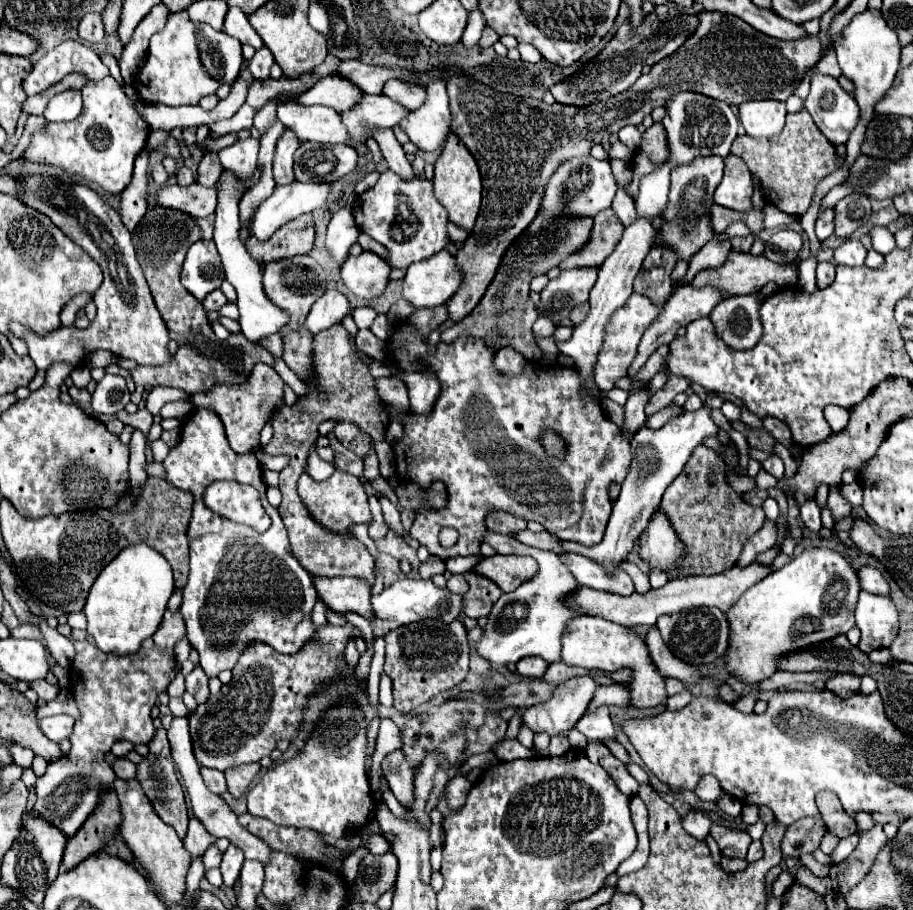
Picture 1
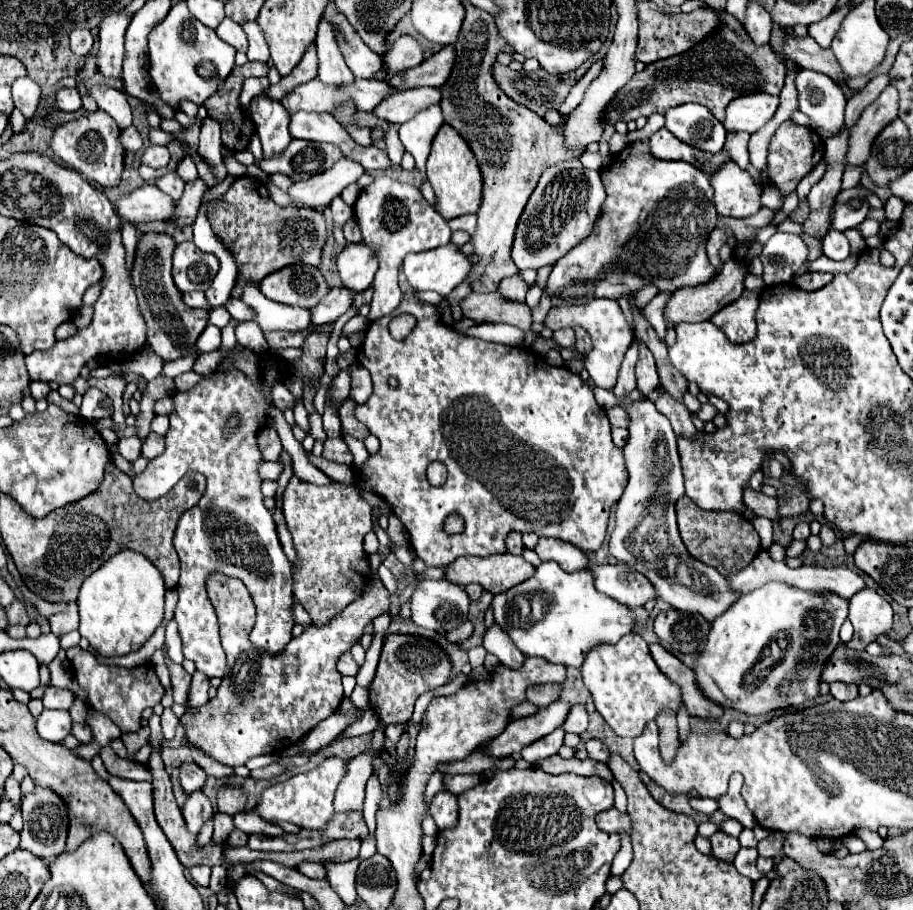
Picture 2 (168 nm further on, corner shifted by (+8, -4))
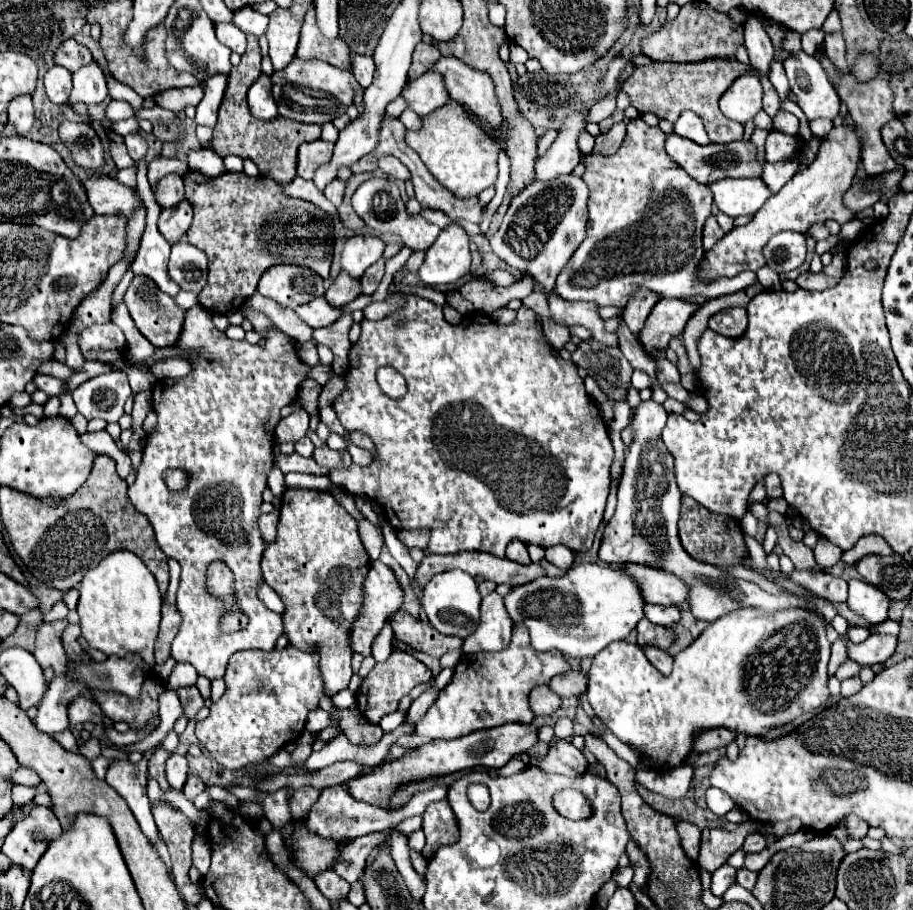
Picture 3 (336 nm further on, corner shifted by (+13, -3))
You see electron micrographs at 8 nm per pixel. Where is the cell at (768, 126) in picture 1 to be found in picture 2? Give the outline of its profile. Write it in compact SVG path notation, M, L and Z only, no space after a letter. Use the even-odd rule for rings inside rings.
M753 92L731 100L727 106L725 128L727 130L745 130L749 134L757 132L777 110L779 98L767 92Z

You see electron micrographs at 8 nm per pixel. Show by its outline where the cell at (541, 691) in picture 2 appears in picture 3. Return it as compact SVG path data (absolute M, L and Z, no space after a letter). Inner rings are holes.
M568 671L566 675L558 675L550 681L550 689L562 697L562 699L568 699L568 697L578 697L586 691L586 675L582 675L580 671Z

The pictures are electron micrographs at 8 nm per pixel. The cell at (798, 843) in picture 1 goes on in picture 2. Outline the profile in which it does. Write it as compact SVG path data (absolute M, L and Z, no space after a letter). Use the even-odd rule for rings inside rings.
M771 832L765 840L757 844L757 852L759 856L765 856L765 858L783 856L783 836L779 832Z

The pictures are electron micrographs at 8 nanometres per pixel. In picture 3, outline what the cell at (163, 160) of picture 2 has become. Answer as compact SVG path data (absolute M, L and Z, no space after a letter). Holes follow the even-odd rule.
M128 135L128 137L124 137L124 143L126 143L126 147L128 147L130 157L132 157L136 163L146 157L148 143L144 141L144 137L140 137L140 135Z

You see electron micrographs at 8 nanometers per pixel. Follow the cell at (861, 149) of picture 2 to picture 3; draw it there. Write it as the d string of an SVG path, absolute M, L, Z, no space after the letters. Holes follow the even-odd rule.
M846 123L840 127L834 127L820 143L820 151L816 159L808 165L806 171L800 171L790 179L778 195L772 195L762 211L754 215L754 219L744 227L734 227L728 235L724 235L712 251L708 251L700 263L700 275L704 279L716 279L716 277L734 277L740 271L758 271L764 265L762 247L768 243L772 235L778 231L798 231L806 233L812 225L824 223L827 220L835 220L841 226L853 220L855 215L846 208L843 195L846 189L852 185L852 179L856 175L856 169L862 159L862 139L858 137L858 131L854 125Z

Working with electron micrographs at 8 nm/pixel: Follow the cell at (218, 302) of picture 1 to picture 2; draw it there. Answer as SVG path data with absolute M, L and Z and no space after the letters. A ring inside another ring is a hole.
M183 292L181 298L191 308L205 308L205 310L209 310L209 304L207 304L203 292Z

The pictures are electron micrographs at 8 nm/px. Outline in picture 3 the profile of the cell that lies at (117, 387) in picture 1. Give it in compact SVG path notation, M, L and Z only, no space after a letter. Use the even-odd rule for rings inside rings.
M122 371L94 377L78 385L72 393L78 413L86 419L104 419L108 423L118 421L124 415L124 401L132 395L128 377Z

